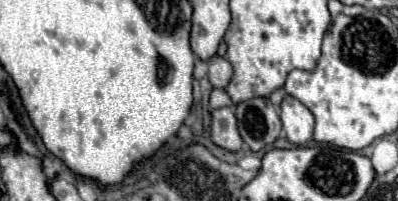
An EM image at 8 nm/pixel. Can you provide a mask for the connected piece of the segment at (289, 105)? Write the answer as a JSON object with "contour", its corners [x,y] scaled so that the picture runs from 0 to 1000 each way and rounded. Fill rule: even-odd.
{"contour":[[[731,473],[711,483],[706,602],[711,602],[711,652],[716,652],[726,711],[766,721],[771,701],[781,701],[791,582],[756,502],[746,502]]]}

